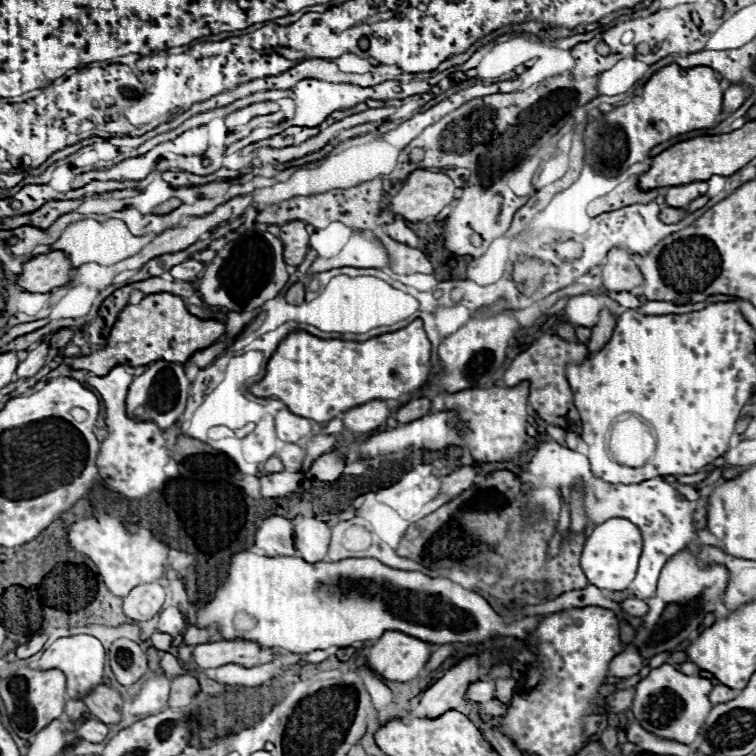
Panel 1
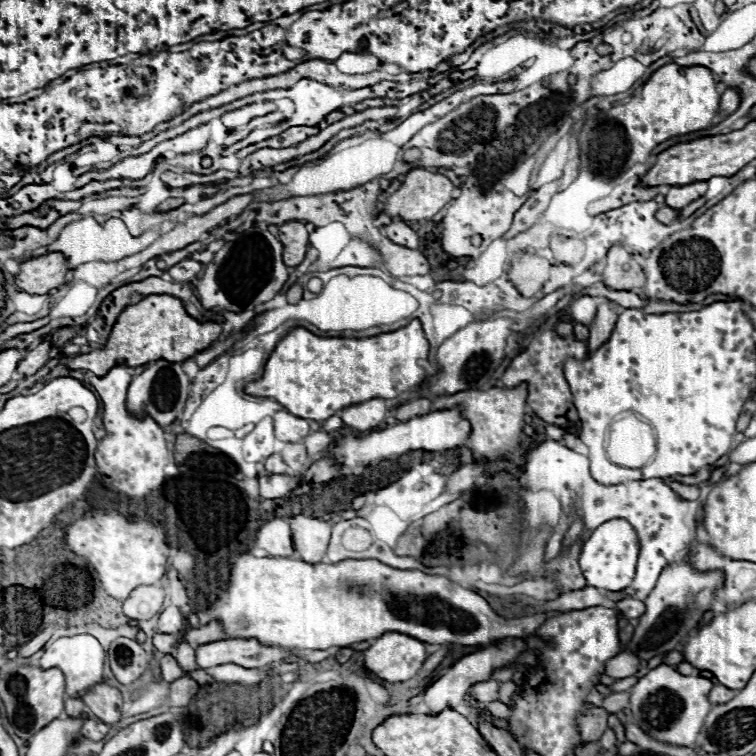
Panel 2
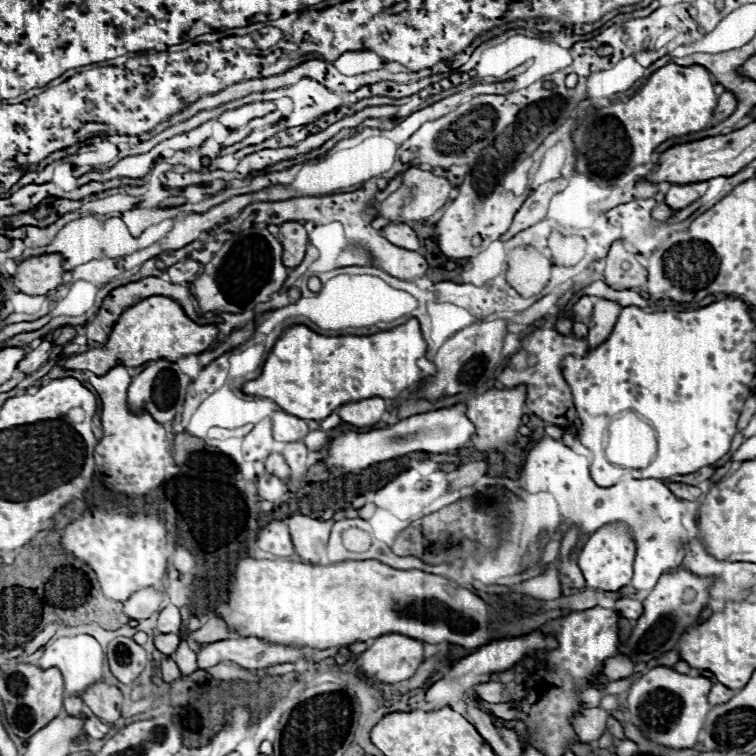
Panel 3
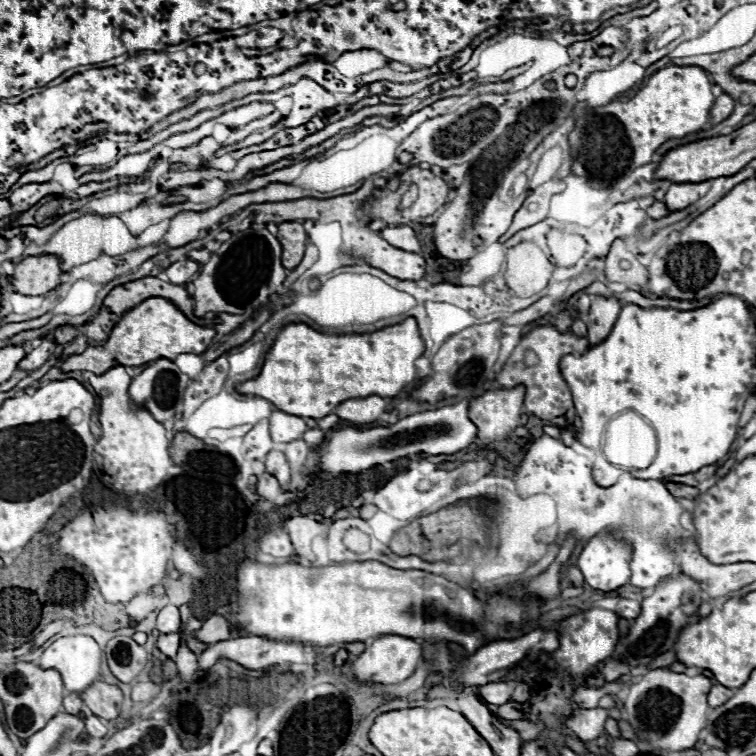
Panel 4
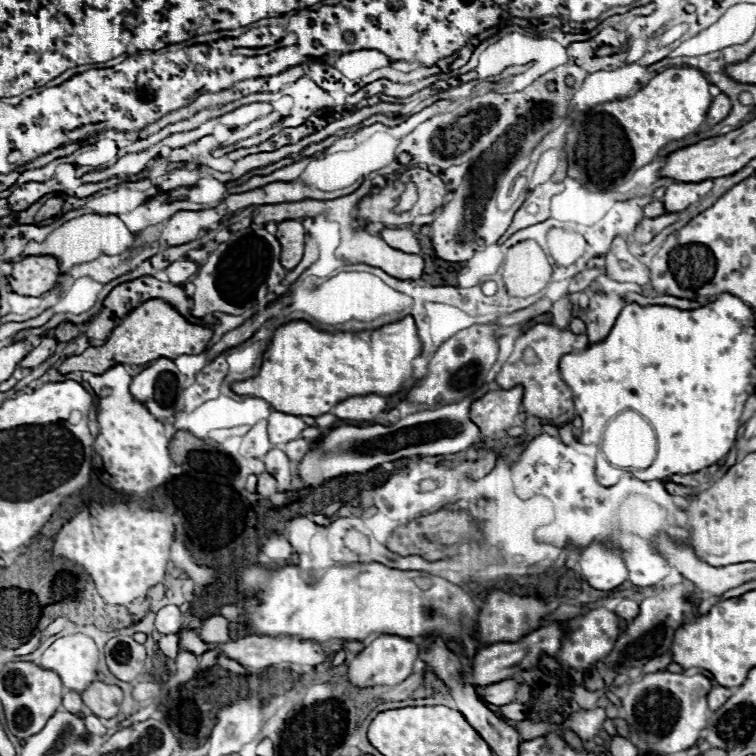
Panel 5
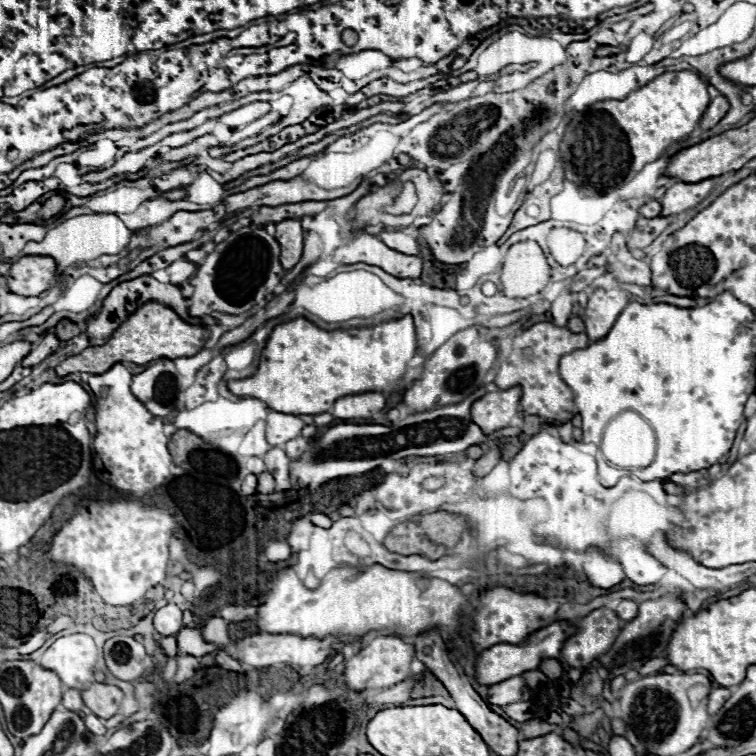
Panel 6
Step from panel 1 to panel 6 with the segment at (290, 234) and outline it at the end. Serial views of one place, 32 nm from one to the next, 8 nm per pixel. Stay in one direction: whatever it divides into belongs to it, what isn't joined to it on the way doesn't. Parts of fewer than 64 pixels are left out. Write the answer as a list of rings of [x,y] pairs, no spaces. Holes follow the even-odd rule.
[[[282,220],[282,222],[276,224],[276,234],[274,236],[276,236],[276,240],[280,244],[280,250],[282,250],[280,264],[282,264],[284,270],[292,268],[300,260],[302,246],[304,246],[302,244],[302,240],[304,240],[302,234],[304,234],[304,230],[302,230],[298,220]]]

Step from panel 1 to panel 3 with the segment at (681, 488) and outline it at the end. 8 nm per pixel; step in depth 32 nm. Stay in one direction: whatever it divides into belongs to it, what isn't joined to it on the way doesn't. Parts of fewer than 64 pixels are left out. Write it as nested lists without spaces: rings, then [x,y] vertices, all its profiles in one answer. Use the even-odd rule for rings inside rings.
[[[668,482],[668,488],[681,499],[695,501],[701,495],[701,490],[696,486],[690,486],[679,482]]]

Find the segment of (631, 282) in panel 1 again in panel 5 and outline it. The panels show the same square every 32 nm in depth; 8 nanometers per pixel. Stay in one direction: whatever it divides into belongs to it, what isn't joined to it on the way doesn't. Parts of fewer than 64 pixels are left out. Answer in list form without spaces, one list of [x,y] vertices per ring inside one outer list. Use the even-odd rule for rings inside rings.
[[[618,236],[606,254],[606,274],[616,282],[634,282],[646,286],[650,282],[648,266],[628,252],[626,238]]]

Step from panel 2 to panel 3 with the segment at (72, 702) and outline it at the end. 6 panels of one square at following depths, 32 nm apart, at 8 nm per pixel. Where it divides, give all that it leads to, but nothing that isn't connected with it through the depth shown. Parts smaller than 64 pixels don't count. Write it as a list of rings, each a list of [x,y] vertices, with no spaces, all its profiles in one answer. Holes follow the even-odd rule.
[[[66,696],[64,698],[64,710],[70,716],[80,716],[82,714],[82,706],[84,706],[84,702],[78,696]]]

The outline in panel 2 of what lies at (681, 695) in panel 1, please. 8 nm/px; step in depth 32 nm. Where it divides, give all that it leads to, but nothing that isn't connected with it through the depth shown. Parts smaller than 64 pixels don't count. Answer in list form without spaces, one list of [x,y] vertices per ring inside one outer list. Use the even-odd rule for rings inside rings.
[[[660,664],[642,676],[630,690],[630,712],[636,726],[644,728],[648,736],[660,740],[664,744],[676,746],[692,746],[696,736],[710,712],[708,692],[712,690],[712,682],[702,676],[684,676],[676,672],[672,666]]]

